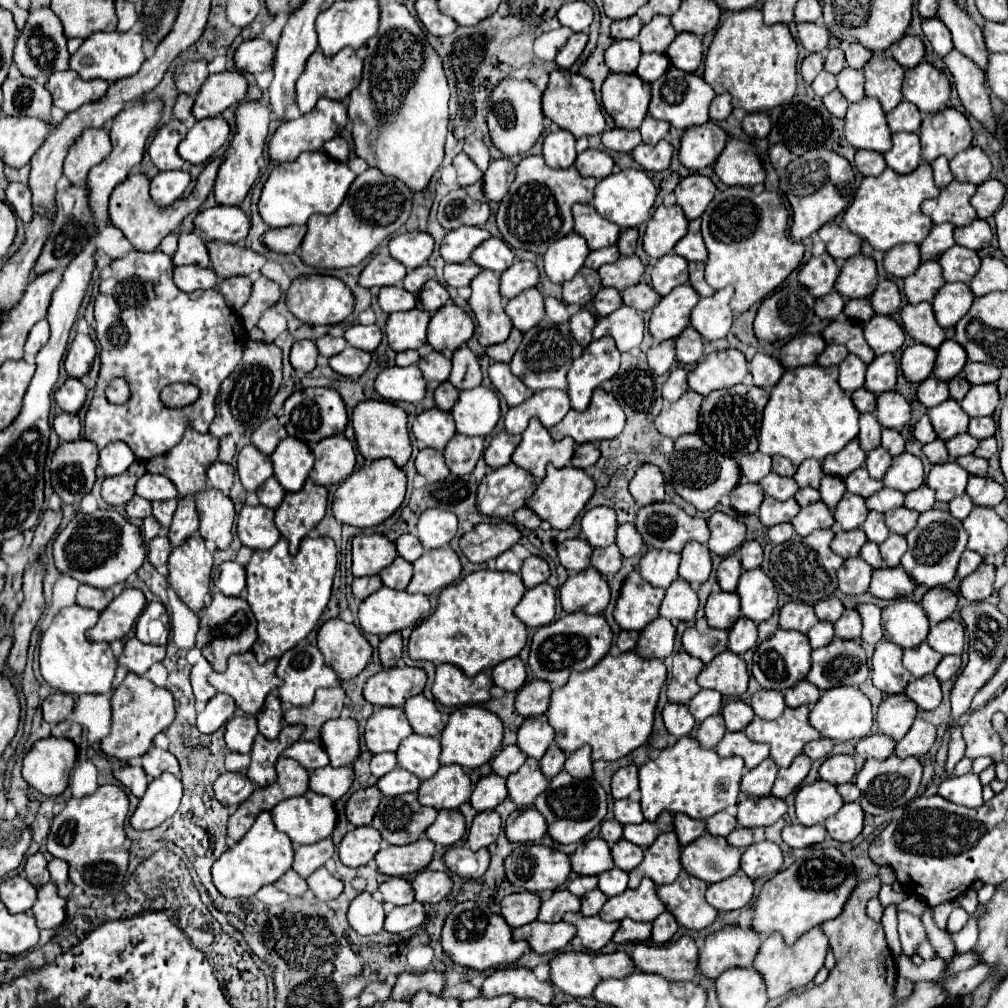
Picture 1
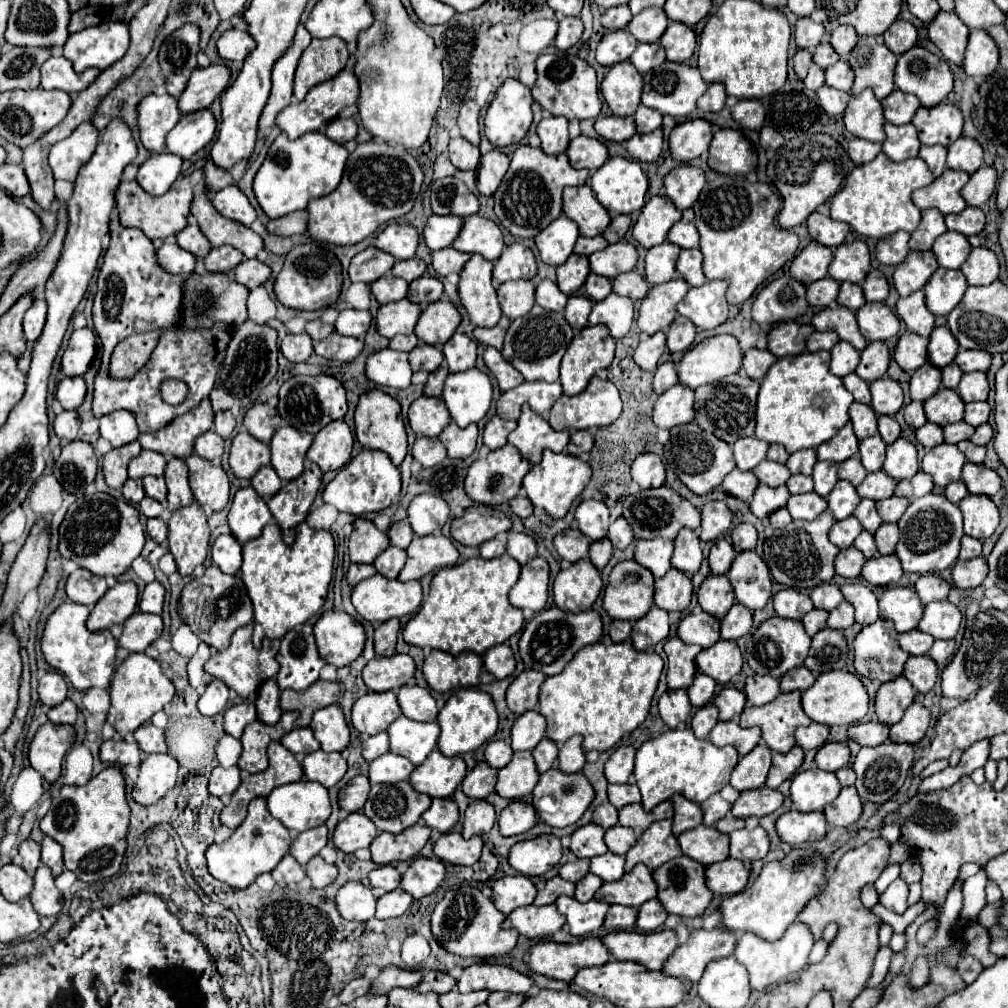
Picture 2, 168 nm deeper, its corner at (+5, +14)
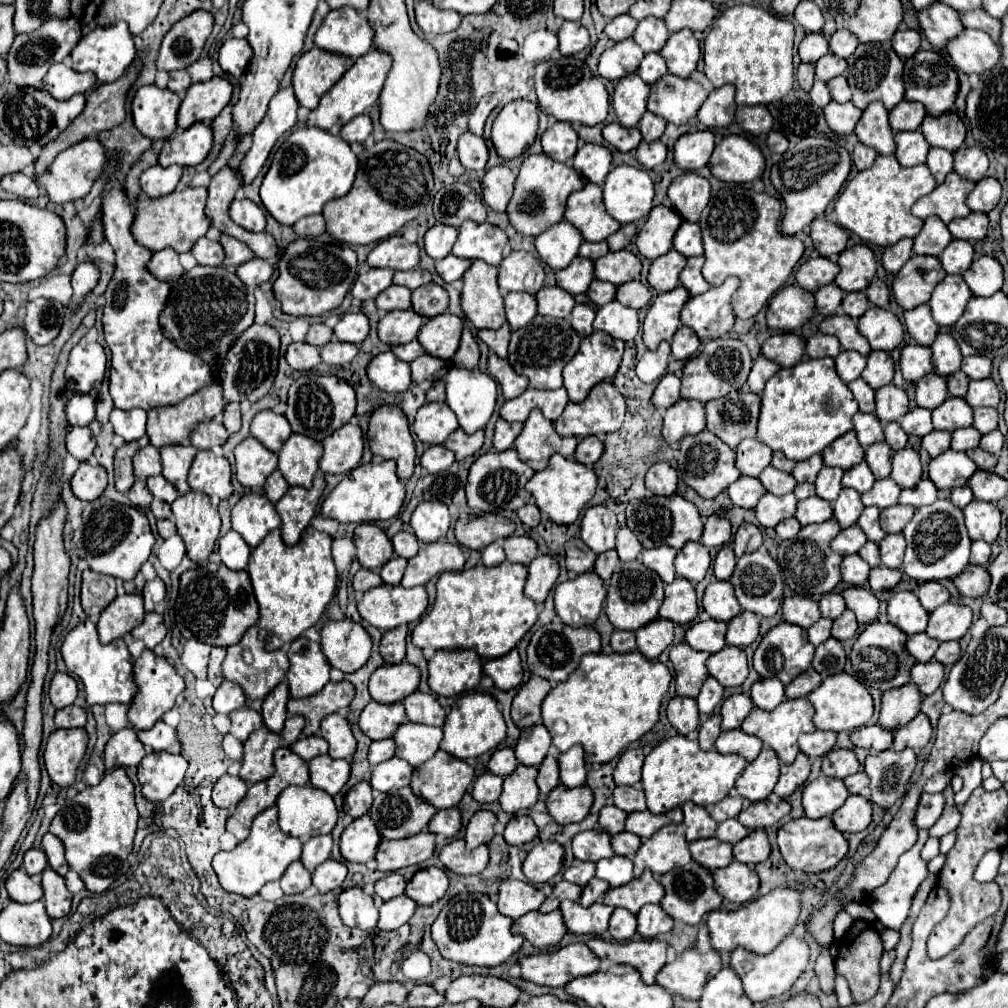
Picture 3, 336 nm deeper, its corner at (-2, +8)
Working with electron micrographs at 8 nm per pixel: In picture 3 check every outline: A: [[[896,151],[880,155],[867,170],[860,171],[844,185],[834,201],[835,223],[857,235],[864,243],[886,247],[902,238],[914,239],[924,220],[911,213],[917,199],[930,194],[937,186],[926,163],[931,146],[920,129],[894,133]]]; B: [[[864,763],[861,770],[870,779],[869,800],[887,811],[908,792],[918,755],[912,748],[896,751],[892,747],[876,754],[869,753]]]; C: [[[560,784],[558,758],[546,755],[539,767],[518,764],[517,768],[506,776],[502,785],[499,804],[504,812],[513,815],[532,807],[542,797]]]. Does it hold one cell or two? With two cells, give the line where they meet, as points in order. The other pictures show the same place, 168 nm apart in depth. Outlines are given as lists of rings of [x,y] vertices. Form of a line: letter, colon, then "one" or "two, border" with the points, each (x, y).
A: two, border (894, 154), (897, 161), (903, 166), (925, 163)
B: one
C: two, border (538, 767), (535, 781), (542, 796)

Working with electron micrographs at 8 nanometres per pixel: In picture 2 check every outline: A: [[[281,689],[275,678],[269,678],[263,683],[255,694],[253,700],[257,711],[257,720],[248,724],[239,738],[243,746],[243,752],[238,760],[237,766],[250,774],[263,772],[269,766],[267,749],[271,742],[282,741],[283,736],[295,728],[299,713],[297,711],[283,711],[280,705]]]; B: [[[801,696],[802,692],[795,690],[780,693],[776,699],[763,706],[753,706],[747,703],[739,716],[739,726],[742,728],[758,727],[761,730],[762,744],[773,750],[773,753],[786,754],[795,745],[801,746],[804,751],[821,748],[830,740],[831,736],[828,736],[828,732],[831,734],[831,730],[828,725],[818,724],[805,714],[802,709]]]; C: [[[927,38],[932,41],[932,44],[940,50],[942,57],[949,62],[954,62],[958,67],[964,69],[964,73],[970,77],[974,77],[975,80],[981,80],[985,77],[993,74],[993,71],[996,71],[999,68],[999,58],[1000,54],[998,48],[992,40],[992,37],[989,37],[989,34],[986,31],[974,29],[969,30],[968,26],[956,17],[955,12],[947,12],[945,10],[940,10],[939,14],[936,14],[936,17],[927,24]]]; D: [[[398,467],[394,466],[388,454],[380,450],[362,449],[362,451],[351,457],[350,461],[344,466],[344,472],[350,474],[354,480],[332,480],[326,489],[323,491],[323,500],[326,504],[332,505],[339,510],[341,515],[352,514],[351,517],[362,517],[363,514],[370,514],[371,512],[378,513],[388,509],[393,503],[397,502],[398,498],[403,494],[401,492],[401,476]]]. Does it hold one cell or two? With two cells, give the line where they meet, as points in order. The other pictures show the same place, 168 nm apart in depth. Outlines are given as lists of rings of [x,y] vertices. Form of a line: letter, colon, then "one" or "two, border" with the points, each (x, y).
A: two, border (283, 711), (279, 720), (274, 724), (257, 720)
B: two, border (812, 722), (800, 726), (794, 732), (796, 744)
C: two, border (970, 31), (967, 36), (961, 67)
D: one

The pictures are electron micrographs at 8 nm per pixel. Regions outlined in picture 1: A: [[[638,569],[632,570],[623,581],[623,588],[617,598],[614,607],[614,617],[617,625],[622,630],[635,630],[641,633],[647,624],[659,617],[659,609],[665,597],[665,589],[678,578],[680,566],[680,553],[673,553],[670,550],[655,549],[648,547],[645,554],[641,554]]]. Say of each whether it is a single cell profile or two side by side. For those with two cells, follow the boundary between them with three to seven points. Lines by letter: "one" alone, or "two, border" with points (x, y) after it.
A: two, border (638, 568), (640, 575), (645, 580), (664, 589)

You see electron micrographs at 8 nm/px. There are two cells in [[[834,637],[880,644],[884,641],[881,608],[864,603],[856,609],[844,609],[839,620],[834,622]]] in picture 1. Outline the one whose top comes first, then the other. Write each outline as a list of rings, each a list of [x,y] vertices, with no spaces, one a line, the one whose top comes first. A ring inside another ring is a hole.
[[[873,603],[858,605],[856,610],[862,618],[862,634],[860,641],[868,642],[871,645],[880,644],[884,641],[882,625],[882,610]]]
[[[844,609],[839,620],[834,622],[834,637],[860,641],[862,618],[856,609]]]

